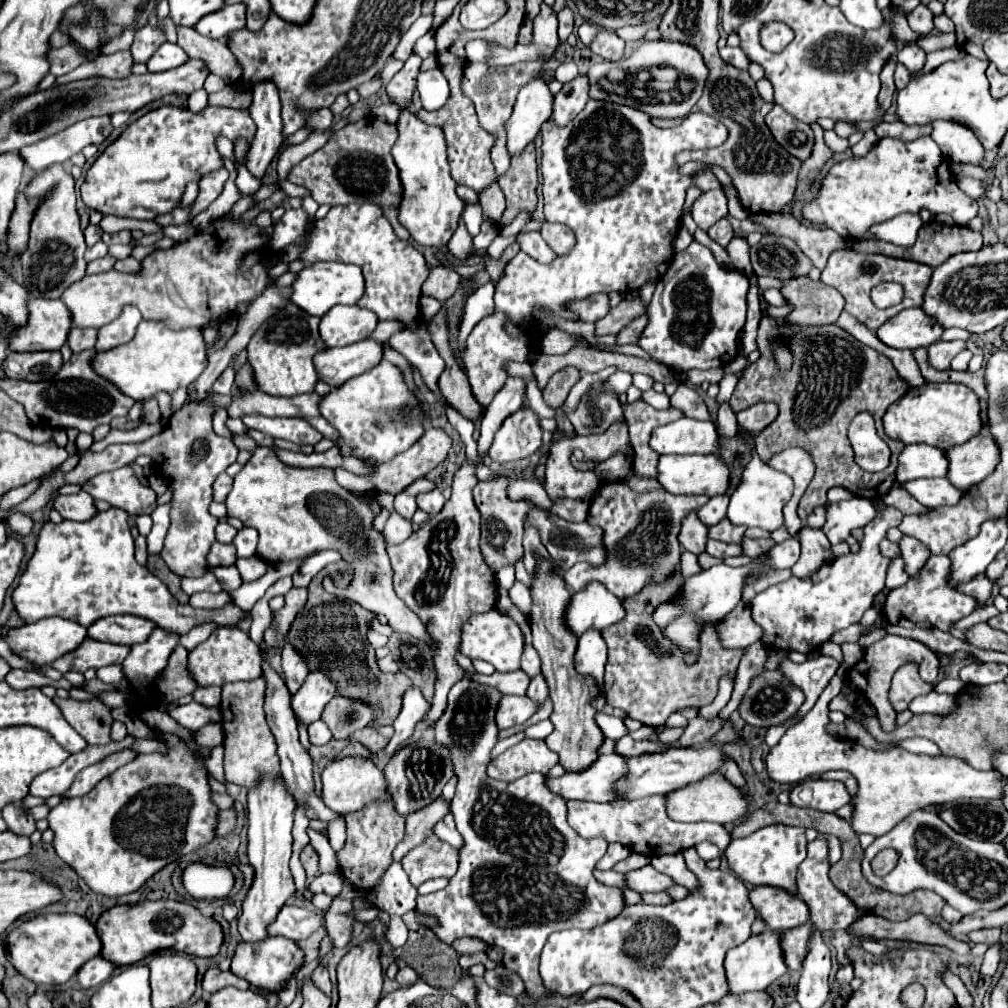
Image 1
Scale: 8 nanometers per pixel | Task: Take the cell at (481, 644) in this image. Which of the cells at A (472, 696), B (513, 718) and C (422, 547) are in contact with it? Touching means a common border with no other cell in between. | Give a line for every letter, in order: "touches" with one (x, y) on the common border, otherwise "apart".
A: apart
B: apart
C: touches (469, 619)

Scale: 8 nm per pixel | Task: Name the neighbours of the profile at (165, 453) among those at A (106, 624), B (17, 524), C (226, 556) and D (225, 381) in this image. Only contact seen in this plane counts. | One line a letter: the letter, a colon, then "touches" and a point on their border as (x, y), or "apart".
A: apart
B: touches (20, 512)
C: touches (208, 552)
D: touches (221, 393)

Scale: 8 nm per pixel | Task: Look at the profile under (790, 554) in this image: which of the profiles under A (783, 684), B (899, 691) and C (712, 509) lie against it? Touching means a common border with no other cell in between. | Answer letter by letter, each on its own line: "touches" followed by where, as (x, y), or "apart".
A: apart
B: apart
C: apart

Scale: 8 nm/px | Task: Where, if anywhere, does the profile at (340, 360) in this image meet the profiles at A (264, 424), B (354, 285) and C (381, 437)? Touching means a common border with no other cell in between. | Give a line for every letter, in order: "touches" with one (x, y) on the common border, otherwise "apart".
A: apart
B: apart
C: touches (360, 374)

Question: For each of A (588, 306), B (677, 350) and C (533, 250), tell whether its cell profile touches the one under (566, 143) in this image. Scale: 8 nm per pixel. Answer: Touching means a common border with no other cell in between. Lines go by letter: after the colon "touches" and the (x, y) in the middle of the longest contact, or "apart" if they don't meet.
A: touches (583, 299)
B: touches (666, 270)
C: touches (537, 259)

